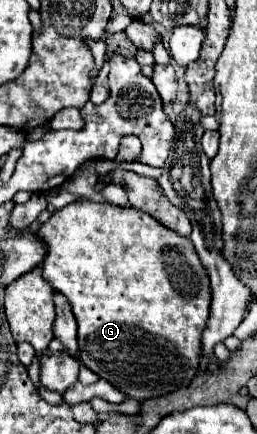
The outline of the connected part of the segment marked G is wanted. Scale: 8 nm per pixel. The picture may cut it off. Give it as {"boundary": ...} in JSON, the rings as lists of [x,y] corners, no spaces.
{"boundary":[[[78,199],[70,205],[66,205],[64,209],[58,209],[40,227],[38,235],[48,245],[48,255],[42,263],[42,275],[58,293],[62,293],[70,301],[72,313],[74,313],[76,323],[78,323],[80,359],[90,371],[94,371],[98,377],[106,379],[118,391],[122,391],[126,397],[132,397],[136,401],[168,395],[180,387],[186,387],[196,377],[198,367],[200,367],[200,335],[202,335],[206,321],[208,321],[208,307],[212,301],[212,291],[210,291],[208,273],[202,267],[202,263],[196,255],[196,249],[192,247],[192,241],[188,237],[180,237],[174,231],[168,231],[164,225],[160,225],[156,219],[152,219],[148,213],[138,211],[134,207],[116,207],[112,203],[94,203],[90,199]]]}

